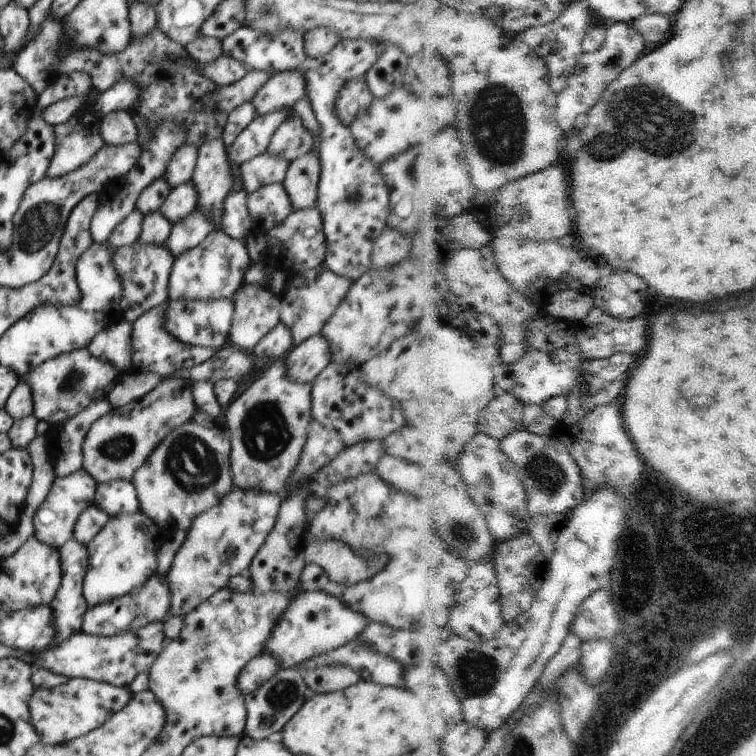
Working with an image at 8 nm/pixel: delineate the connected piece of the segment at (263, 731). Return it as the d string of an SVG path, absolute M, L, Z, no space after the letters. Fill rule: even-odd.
M299 668L279 669L272 678L264 681L254 692L245 696L247 708L247 723L244 734L249 737L266 739L274 732L280 732L284 724L296 714L296 711L304 704L309 691L303 679L303 673Z

